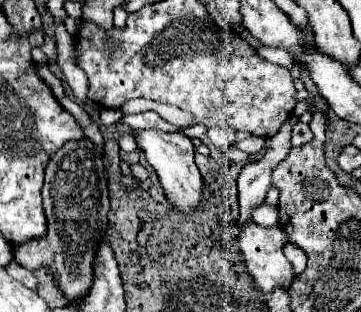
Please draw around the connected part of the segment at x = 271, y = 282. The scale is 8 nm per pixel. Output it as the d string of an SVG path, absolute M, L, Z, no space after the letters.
M248 220L248 224L240 226L240 234L236 238L240 252L246 258L246 266L248 272L254 276L254 282L260 286L260 290L264 294L272 294L276 286L292 286L294 282L294 274L292 274L292 264L286 260L284 256L284 246L290 242L288 236L284 236L284 230L280 226L272 226L272 228L264 228L252 220Z

